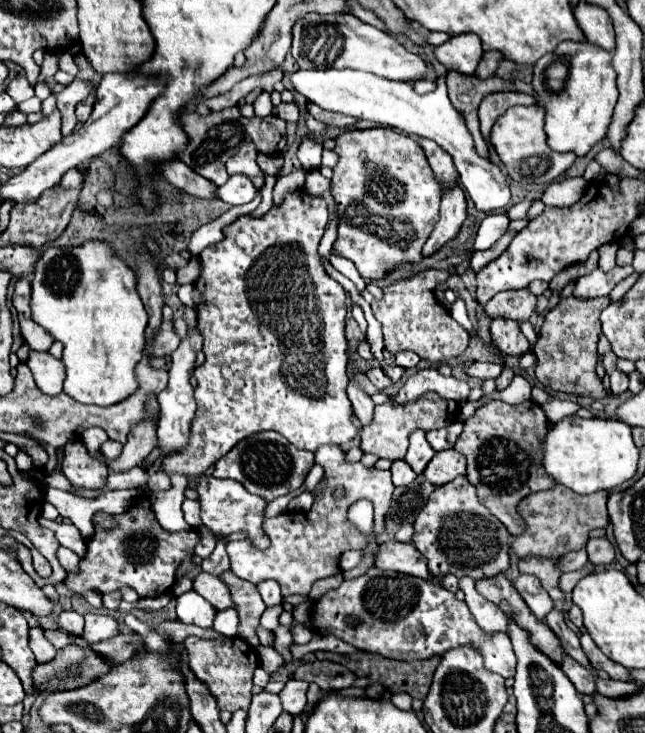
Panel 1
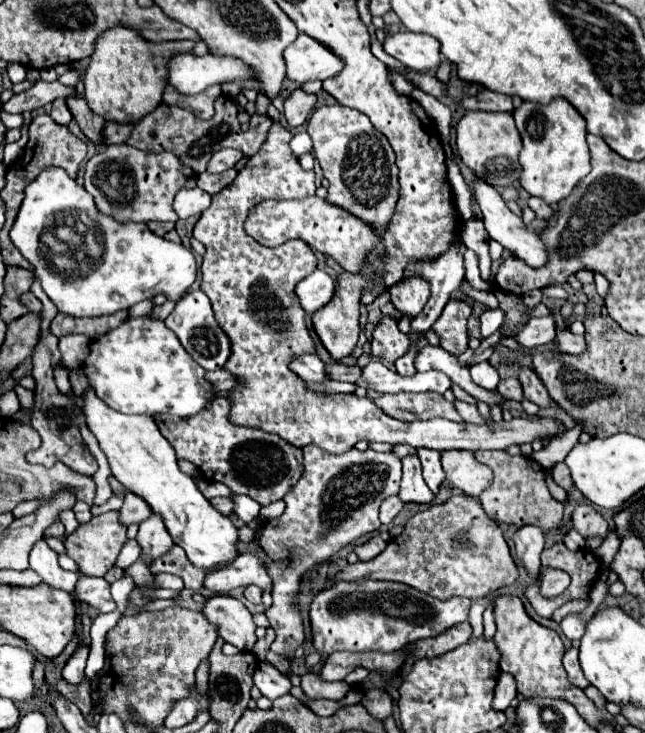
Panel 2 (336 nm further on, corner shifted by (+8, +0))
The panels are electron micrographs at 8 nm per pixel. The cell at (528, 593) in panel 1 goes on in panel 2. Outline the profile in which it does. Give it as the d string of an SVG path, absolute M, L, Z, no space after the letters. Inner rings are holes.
M521 526L515 536L515 550L519 560L523 562L525 570L533 576L537 576L539 572L539 554L543 550L543 532L537 526Z

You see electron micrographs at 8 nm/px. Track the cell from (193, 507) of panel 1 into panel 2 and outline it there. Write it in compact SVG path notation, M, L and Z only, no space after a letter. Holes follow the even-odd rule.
M91 388L85 392L83 402L87 426L99 440L101 450L111 464L113 476L129 492L141 496L149 508L163 518L167 532L171 534L173 542L185 550L189 562L197 568L211 570L235 560L239 556L239 534L235 524L211 506L191 476L179 470L175 450L161 436L155 420L145 414L119 414L111 410L103 400L95 398L95 392Z

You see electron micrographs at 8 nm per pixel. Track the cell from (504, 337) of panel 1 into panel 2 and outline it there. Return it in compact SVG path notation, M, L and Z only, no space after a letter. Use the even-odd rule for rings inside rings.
M521 368L519 370L519 382L523 384L523 392L525 392L525 398L529 402L533 402L541 408L549 408L553 404L553 400L547 394L547 388L543 386L543 382L537 378L537 374L533 370Z

